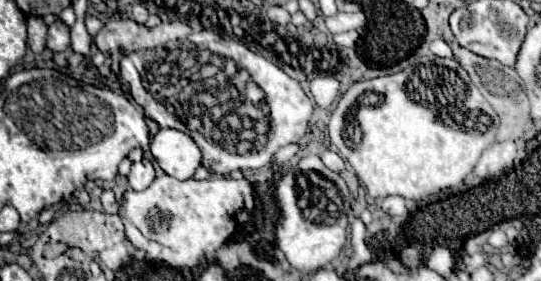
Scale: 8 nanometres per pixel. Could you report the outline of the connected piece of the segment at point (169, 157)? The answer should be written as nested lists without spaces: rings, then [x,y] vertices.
[[[159,130],[151,140],[151,154],[161,170],[177,180],[187,180],[201,164],[197,144],[179,130]]]

